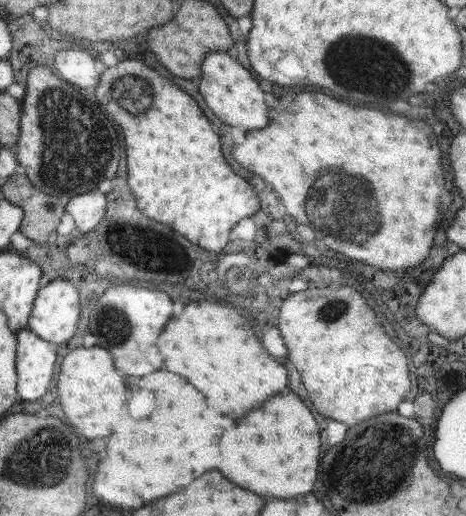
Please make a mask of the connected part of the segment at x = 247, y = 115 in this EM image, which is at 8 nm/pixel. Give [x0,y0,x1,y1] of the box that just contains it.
[198,53,268,131]

